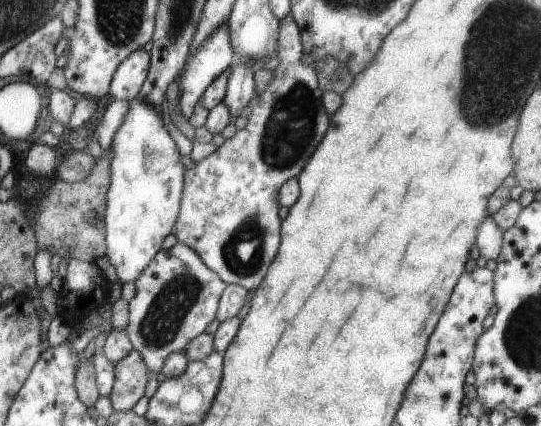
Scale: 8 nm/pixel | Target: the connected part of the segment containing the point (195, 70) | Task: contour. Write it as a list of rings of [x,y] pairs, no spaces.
[[[227,23],[215,28],[191,54],[179,76],[179,112],[189,118],[203,91],[236,59],[229,44]]]

